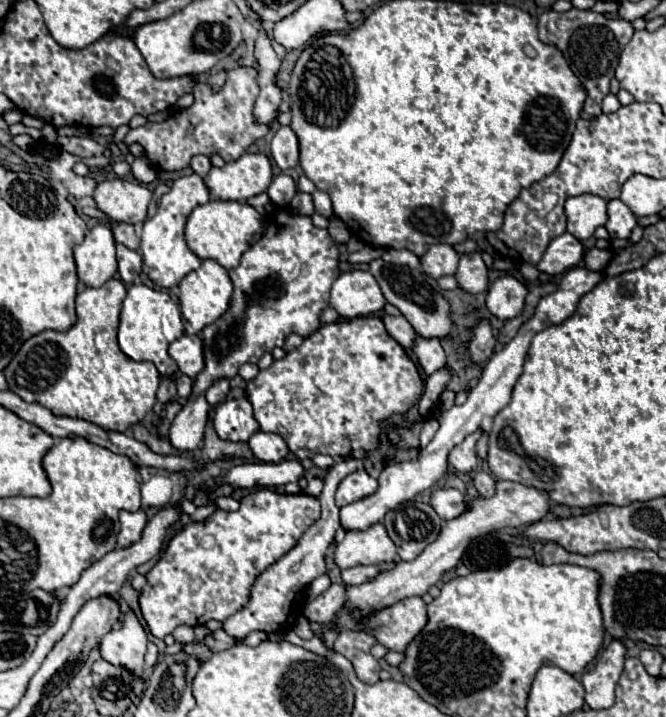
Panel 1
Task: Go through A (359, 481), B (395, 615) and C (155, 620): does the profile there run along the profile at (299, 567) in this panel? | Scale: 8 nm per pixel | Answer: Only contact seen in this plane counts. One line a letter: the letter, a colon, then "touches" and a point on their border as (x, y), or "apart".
A: touches (339, 484)
B: apart
C: touches (277, 560)

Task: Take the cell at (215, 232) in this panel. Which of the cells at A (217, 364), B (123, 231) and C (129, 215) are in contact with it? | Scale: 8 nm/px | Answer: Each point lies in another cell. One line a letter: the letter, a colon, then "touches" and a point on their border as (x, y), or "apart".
A: touches (249, 247)
B: apart
C: apart

